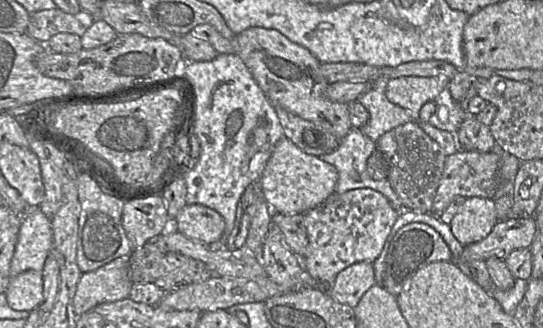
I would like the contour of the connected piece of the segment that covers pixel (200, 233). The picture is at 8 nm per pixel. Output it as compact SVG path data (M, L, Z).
M186 204L175 217L175 229L191 239L210 245L221 240L225 221L212 208L201 204Z

